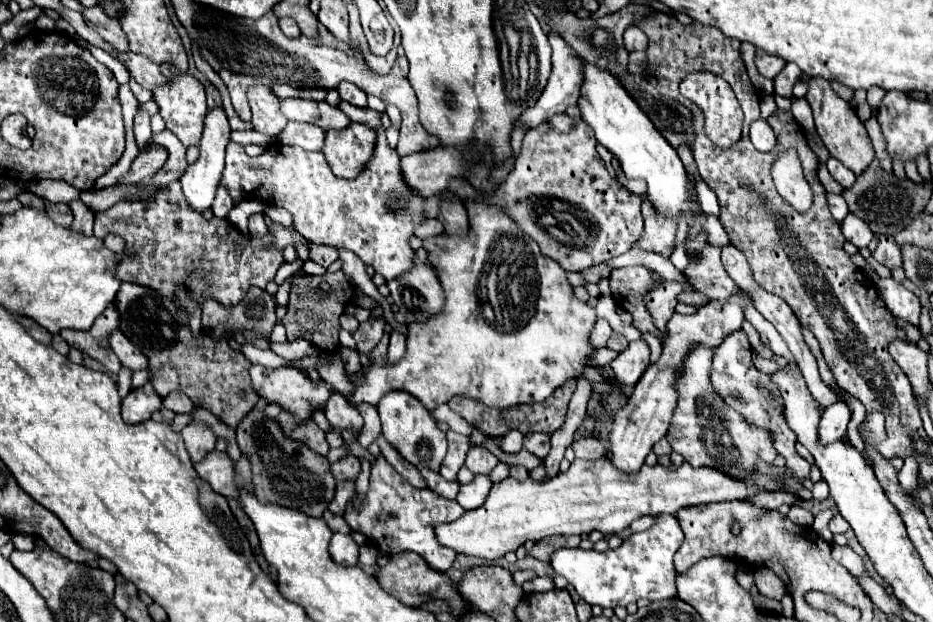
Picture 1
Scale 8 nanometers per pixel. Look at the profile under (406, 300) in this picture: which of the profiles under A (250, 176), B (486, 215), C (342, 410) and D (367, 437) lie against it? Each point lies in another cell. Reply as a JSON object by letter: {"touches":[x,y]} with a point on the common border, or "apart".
{"A":{"touches":[406,273]},"B":{"touches":[441,310]},"C":"apart","D":"apart"}

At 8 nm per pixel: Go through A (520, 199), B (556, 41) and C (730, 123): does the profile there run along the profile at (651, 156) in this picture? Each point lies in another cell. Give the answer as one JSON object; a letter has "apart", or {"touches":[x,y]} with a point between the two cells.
{"A":{"touches":[590,129]},"B":{"touches":[582,83]},"C":"apart"}

